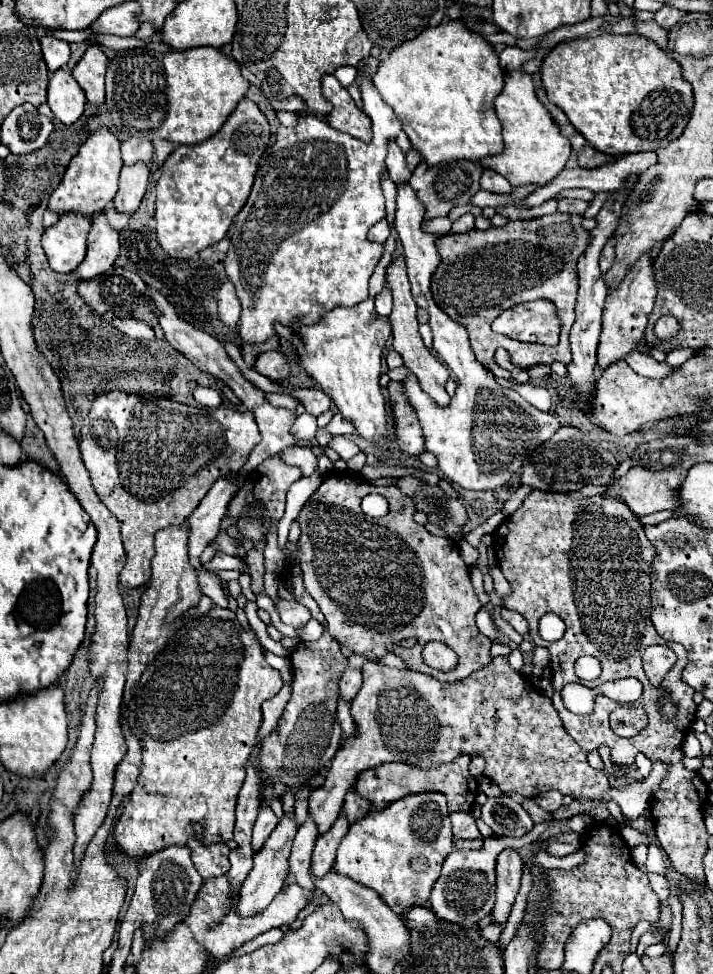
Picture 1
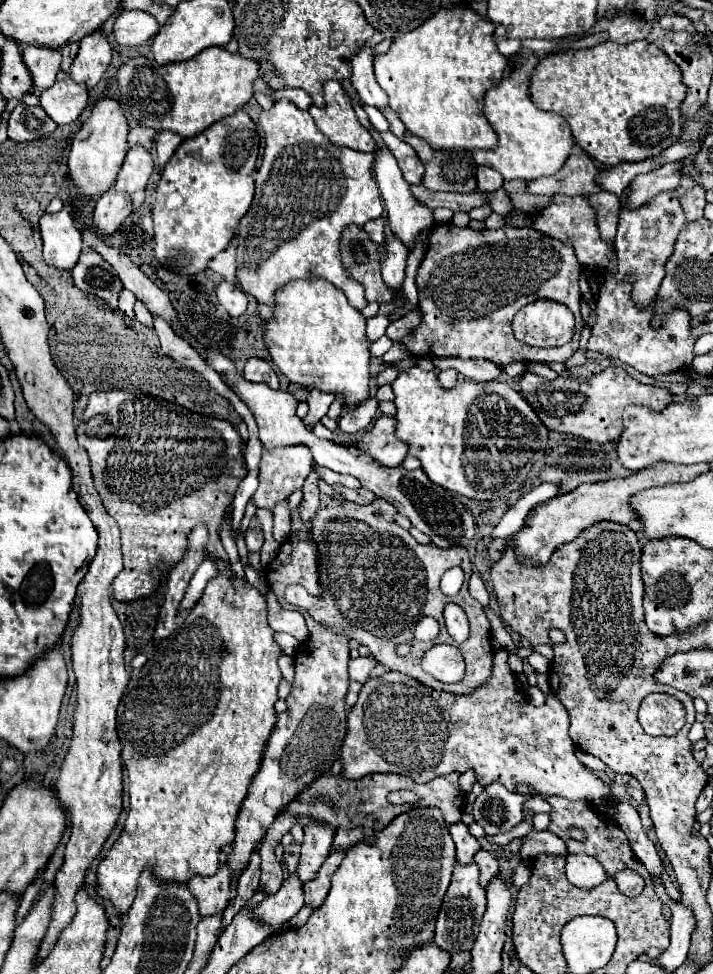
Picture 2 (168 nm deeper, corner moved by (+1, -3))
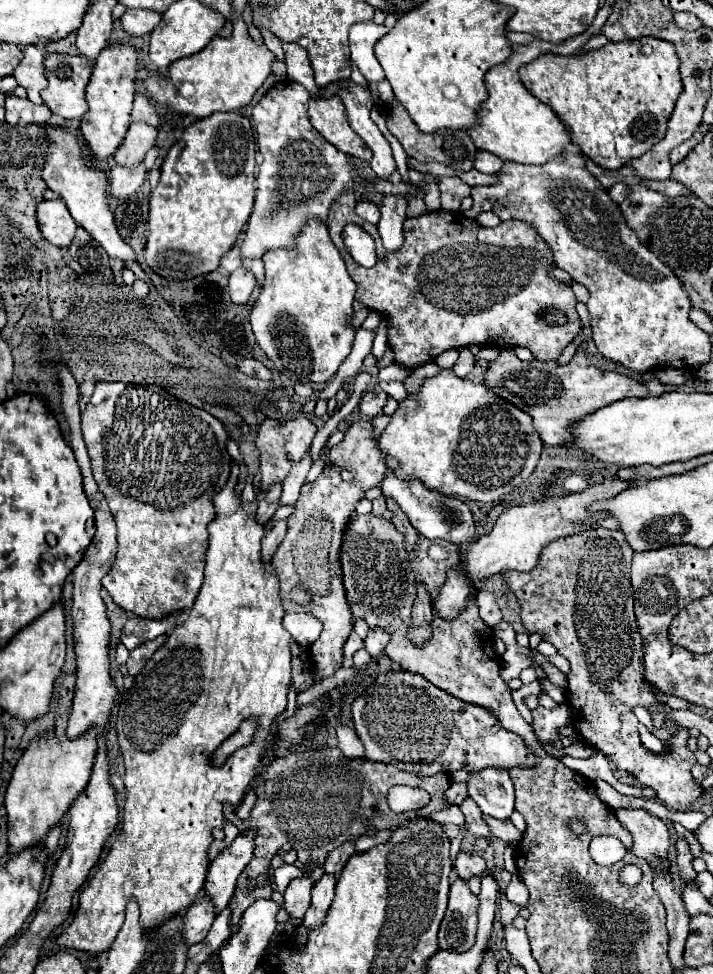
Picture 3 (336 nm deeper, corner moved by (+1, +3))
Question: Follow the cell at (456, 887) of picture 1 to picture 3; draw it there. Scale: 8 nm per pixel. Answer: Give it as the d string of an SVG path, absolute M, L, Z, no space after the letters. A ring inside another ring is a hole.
M458 878L450 886L446 916L440 924L438 944L442 950L466 952L476 942L478 896L470 892L468 882Z

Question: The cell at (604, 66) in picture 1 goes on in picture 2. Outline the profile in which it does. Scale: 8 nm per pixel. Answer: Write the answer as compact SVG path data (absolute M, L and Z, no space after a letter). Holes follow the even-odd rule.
M646 40L632 44L604 42L588 50L556 52L540 60L530 76L528 86L530 100L548 112L564 116L570 124L576 144L602 166L616 166L620 162L642 162L666 150L680 136L680 104L686 96L680 68L656 46Z

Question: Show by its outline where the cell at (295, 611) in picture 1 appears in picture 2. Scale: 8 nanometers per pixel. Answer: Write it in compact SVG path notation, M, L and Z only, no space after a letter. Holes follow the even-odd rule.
M268 592L266 598L268 598L268 622L270 622L270 628L276 630L276 632L292 634L300 642L308 640L308 628L306 628L304 616L298 610L284 610L278 604L278 600L276 600L276 596L272 592Z

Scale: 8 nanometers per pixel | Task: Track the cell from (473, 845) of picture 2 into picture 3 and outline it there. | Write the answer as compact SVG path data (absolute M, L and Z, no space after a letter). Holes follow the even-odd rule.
M460 850L460 854L456 856L456 862L454 862L454 868L456 868L456 872L458 872L460 878L470 880L472 876L482 874L486 870L486 862L484 862L484 858L476 856L474 852Z

